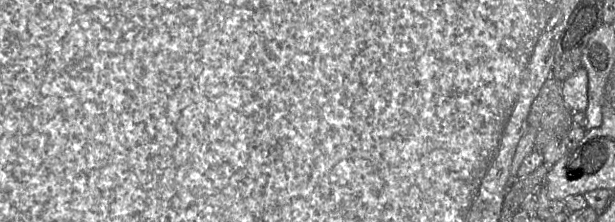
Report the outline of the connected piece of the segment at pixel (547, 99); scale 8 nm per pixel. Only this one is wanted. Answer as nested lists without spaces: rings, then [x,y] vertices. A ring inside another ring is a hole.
[[[549,78],[533,101],[528,126],[536,130],[535,150],[542,150],[554,139],[562,139],[572,127],[571,110],[562,95],[563,82]]]

